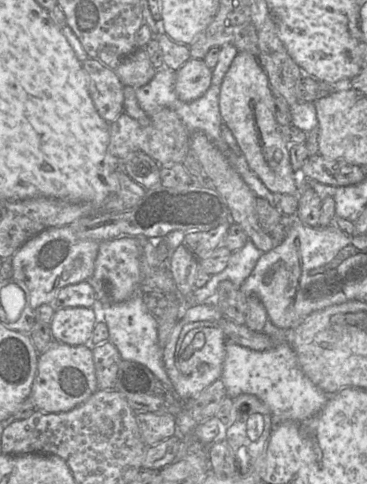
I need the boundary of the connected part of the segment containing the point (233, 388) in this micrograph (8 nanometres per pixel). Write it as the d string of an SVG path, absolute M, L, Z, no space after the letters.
M267 319L263 333L267 334L275 346L269 350L257 351L235 344L226 343L225 359L220 379L225 385L226 393L230 398L235 398L241 394L252 394L262 400L270 409L272 417L272 430L286 421L302 421L311 418L322 411L327 403L327 397L303 372L298 357L288 343L287 330L276 327Z

